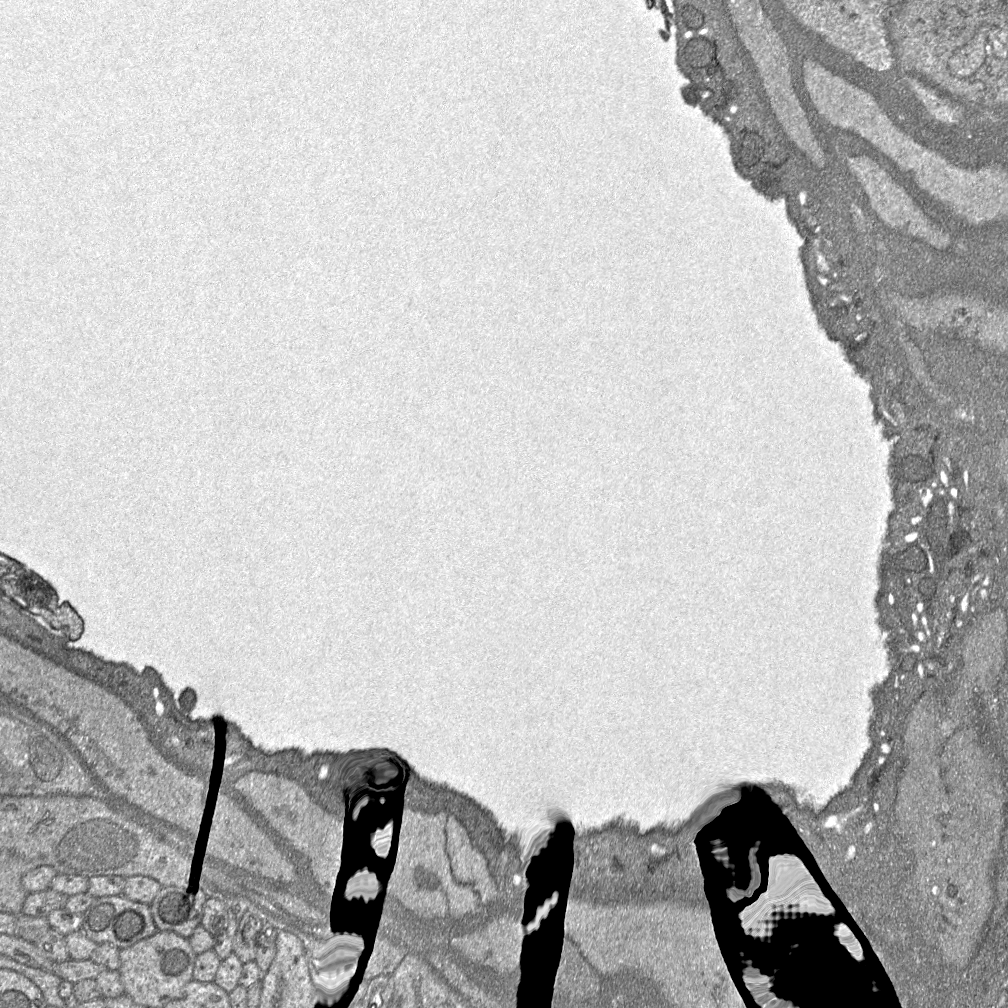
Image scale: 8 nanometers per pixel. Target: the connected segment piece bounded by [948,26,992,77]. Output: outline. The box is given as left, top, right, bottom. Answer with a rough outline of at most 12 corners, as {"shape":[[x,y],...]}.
{"shape":[[990,26],[949,59],[957,77],[973,75],[984,63]]}

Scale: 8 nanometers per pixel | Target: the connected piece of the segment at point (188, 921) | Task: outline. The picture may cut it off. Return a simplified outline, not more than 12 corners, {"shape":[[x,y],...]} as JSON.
{"shape":[[161,887],[149,907],[158,931],[189,939],[207,889]]}

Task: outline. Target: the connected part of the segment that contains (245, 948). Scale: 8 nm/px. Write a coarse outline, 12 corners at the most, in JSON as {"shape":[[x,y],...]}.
{"shape":[[247,912],[238,922],[233,954],[242,964],[255,961],[262,920]]}

